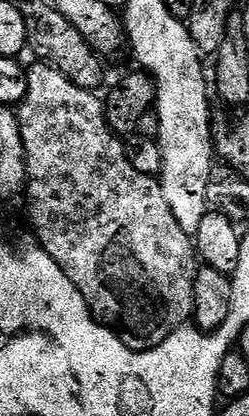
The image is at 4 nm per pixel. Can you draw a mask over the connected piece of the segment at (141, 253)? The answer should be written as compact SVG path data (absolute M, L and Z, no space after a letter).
M46 64L32 65L27 71L27 91L17 107L17 117L21 128L21 140L27 157L27 214L31 217L31 226L35 229L38 245L63 269L73 280L73 284L87 301L90 317L100 326L108 329L124 342L129 350L153 350L158 348L167 337L173 334L178 326L184 325L193 314L193 288L195 287L195 271L197 269L197 251L193 245L192 235L186 234L173 217L169 203L165 201L165 192L161 192L158 178L145 176L145 172L137 172L133 164L129 164L129 156L124 139L114 134L109 128L107 117L103 111L103 102L98 93L77 88L73 80L69 80L61 72Z

